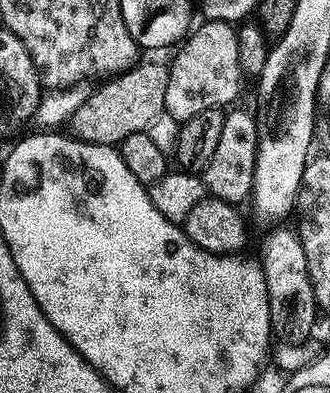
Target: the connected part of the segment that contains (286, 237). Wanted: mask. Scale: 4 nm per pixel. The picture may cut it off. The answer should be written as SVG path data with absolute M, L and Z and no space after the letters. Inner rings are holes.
M274 227L262 245L260 264L266 276L270 300L270 327L275 338L286 345L302 345L314 329L314 292L308 275L308 259L304 259L304 247L293 228Z

